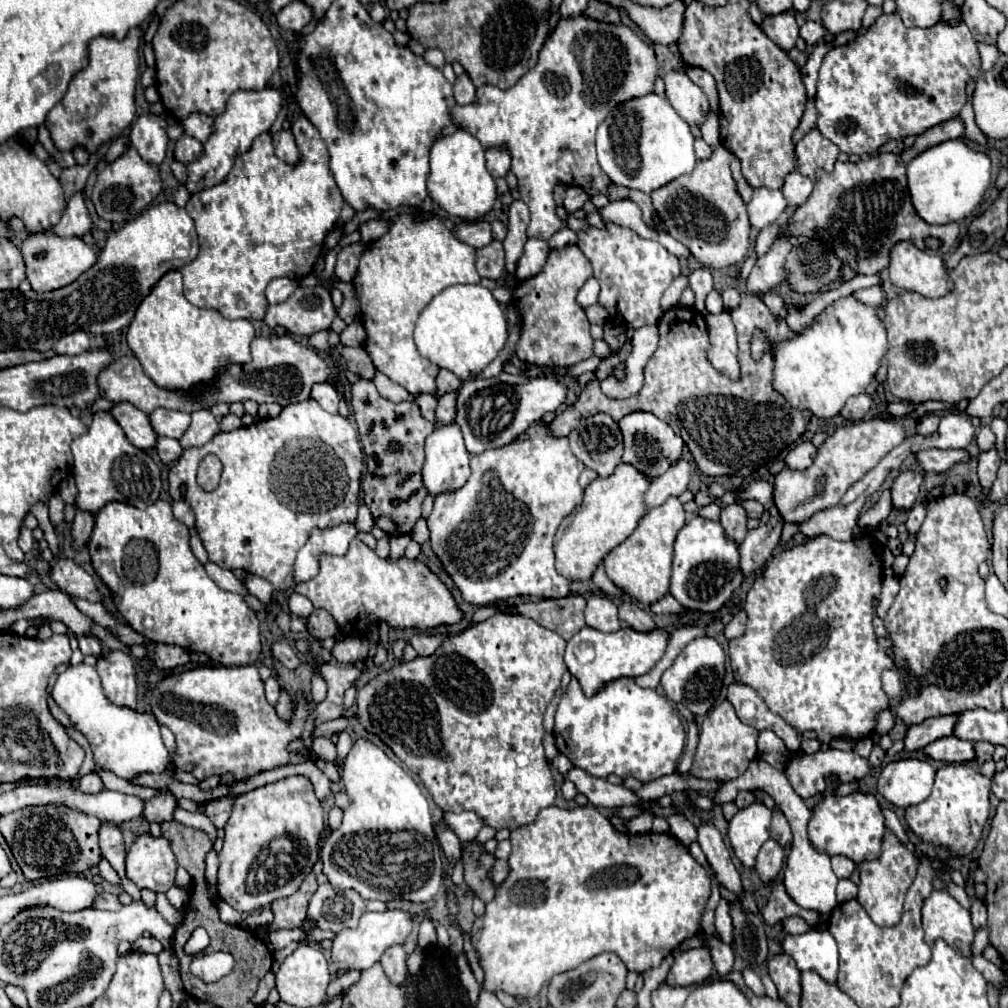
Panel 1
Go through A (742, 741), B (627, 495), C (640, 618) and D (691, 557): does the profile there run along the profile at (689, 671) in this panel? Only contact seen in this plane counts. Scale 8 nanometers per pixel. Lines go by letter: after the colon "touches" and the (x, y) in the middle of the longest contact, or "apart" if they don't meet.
A: touches (709, 710)
B: apart
C: apart
D: apart

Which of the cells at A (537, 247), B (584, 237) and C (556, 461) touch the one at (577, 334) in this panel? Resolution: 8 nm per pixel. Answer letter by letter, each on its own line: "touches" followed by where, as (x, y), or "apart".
A: touches (540, 271)
B: touches (587, 259)
C: apart

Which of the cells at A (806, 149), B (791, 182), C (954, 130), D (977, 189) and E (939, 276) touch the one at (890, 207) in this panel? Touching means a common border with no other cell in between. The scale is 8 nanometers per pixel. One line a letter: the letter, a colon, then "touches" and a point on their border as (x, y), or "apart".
A: touches (824, 170)
B: touches (809, 195)
C: touches (900, 162)
D: touches (915, 208)
E: touches (911, 243)

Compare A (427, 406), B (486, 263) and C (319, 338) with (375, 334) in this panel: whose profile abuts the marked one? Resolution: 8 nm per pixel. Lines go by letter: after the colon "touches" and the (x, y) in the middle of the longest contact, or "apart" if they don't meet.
A: touches (428, 393)
B: touches (475, 264)
C: apart

